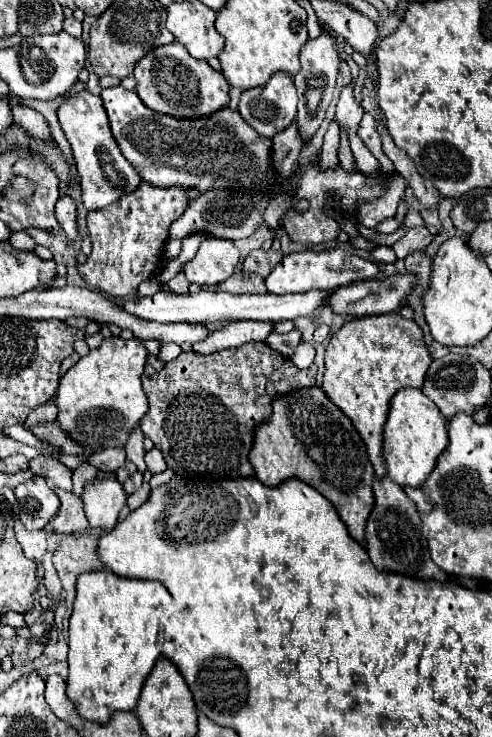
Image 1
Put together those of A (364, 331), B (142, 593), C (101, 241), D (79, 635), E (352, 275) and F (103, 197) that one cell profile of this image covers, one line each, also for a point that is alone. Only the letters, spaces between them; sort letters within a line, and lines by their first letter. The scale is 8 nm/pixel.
A
B D
C
E
F

